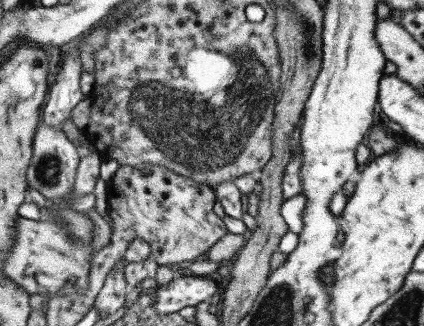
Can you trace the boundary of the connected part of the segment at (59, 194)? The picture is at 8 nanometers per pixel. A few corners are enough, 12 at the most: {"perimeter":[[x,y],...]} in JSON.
{"perimeter":[[38,124],[27,187],[46,201],[73,187],[80,154],[61,129]]}

